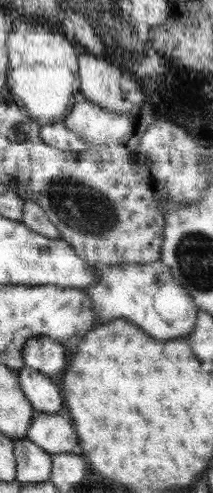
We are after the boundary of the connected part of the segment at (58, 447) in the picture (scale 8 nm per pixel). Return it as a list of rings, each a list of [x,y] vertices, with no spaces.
[[[34,410],[25,438],[37,444],[49,455],[80,454],[78,434],[65,413],[48,414]]]

